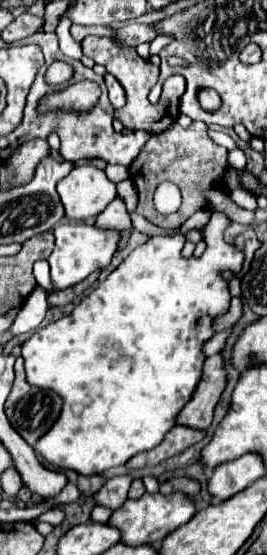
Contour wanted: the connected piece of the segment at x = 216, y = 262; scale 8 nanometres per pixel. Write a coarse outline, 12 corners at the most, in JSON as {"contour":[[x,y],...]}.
{"contour":[[150,237],[22,343],[62,397],[34,451],[100,475],[156,447],[200,379],[222,271]]}

